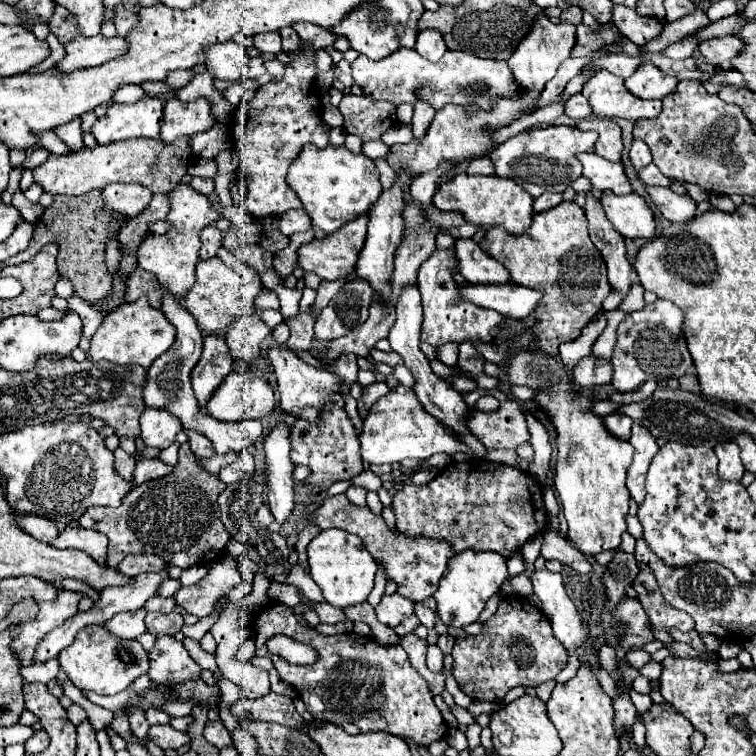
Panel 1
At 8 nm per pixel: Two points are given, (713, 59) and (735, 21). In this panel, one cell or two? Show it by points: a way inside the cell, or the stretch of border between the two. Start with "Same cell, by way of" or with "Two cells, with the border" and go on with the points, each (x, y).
Two cells, with the border (701, 42), (706, 41), (707, 38), (735, 34)

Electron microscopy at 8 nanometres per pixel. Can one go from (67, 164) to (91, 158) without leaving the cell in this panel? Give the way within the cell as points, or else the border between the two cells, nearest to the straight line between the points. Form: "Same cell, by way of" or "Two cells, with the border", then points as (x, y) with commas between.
Same cell, by way of (79, 159)

